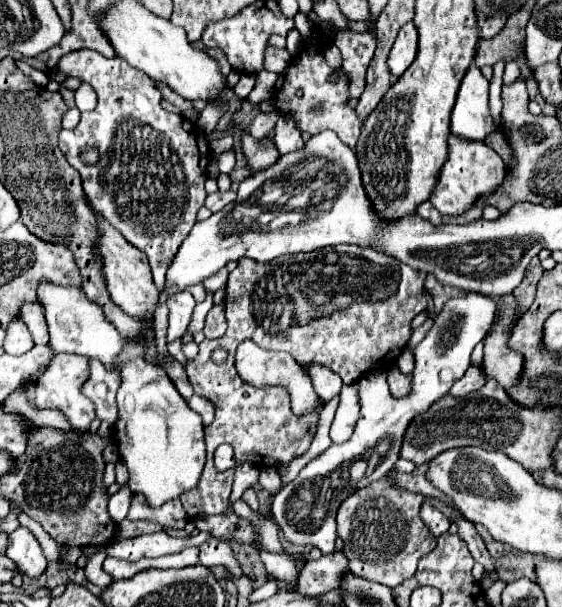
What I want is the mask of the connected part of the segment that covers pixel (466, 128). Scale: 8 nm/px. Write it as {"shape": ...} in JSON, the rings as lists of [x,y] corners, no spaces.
{"shape":[[[471,64],[451,114],[451,132],[463,140],[485,140],[495,130],[489,114],[489,80]]]}

